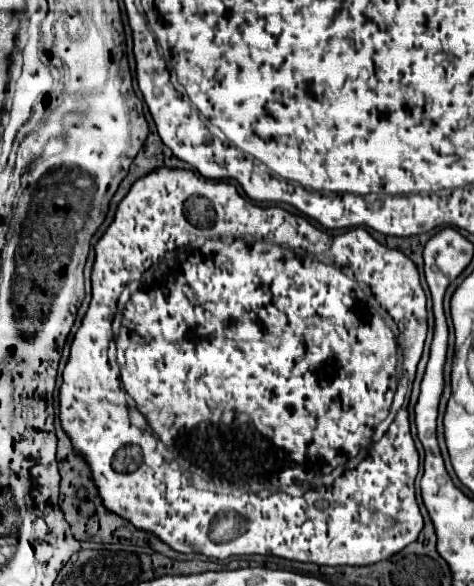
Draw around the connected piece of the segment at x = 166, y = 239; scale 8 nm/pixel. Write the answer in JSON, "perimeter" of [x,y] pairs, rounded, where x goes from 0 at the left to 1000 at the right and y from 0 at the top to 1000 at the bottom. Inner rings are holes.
{"perimeter":[[[331,287],[331,290],[327,290],[327,294],[319,294],[319,297],[310,297],[310,300],[302,300],[302,304],[293,304],[293,307],[289,307],[289,311],[285,311],[285,314],[281,314],[281,317],[276,317],[276,324],[272,324],[272,328],[268,328],[268,334],[264,334],[264,338],[259,338],[259,341],[255,341],[255,345],[251,345],[251,355],[247,355],[247,365],[243,365],[243,375],[238,375],[238,379],[234,379],[234,386],[230,386],[230,389],[226,389],[226,396],[222,396],[222,399],[217,399],[217,403],[213,403],[213,410],[209,410],[209,413],[205,413],[205,420],[200,420],[200,433],[205,433],[205,437],[200,437],[200,451],[196,451],[196,468],[192,468],[192,481],[196,481],[196,512],[192,512],[192,519],[188,519],[188,529],[184,529],[184,536],[179,536],[179,543],[175,543],[175,549],[171,549],[171,556],[167,556],[167,563],[162,563],[162,570],[158,570],[158,577],[154,577],[154,587],[150,587],[150,590],[154,590],[154,597],[150,597],[150,604],[146,604],[146,614],[141,614],[141,621],[137,621],[137,631],[133,631],[133,655],[129,655],[129,724],[133,724],[133,734],[137,734],[137,737],[141,737],[141,741],[146,741],[146,747],[150,747],[150,754],[154,754],[154,765],[158,765],[158,768],[167,768],[167,771],[171,771],[171,775],[175,775],[175,778],[179,778],[179,785],[184,785],[184,792],[188,792],[188,795],[192,795],[192,805],[196,805],[196,819],[200,819],[200,826],[205,826],[205,833],[209,833],[209,843],[213,843],[213,850],[217,850],[217,860],[222,860],[222,867],[230,867],[230,870],[234,870],[234,874],[243,874],[243,877],[251,877],[251,881],[259,881],[259,884],[268,884],[268,887],[272,887],[272,891],[276,891],[276,894],[281,894],[281,898],[285,898],[285,901],[297,901],[297,904],[310,904],[310,908],[323,908],[323,911],[327,911],[327,915],[335,915],[335,918],[340,918],[340,922],[344,922],[344,925],[352,925],[352,928],[357,928],[357,932],[361,932],[361,935],[365,935],[365,939],[373,939],[373,942],[424,942],[424,945],[432,945],[432,949],[449,949],[449,952],[462,952],[462,956],[466,956],[466,952],[479,952],[479,949],[513,949],[513,945],[576,945],[576,949],[589,949],[589,952],[605,952],[605,956],[631,956],[631,959],[660,959],[660,962],[690,962],[690,966],[778,966],[778,962],[791,962],[791,959],[804,959],[804,956],[812,956],[812,952],[821,952],[821,949],[829,949],[829,945],[838,945],[838,942],[846,942],[846,935],[854,935],[854,932],[863,932],[863,928],[867,928],[867,925],[871,925],[871,922],[880,922],[880,915],[884,915],[884,908],[888,908],[888,901],[892,901],[892,881],[888,881],[888,874],[884,874],[884,863],[880,863],[880,857],[876,857],[876,829],[871,829],[871,823],[876,823],[876,812],[880,812],[880,799],[884,799],[884,775],[880,775],[880,765],[876,765],[876,758],[871,758],[871,747],[869,747],[869,742],[867,742],[867,735],[865,735],[865,722],[863,722],[863,706],[861,706],[861,701],[859,701],[859,695],[857,695],[857,691],[852,691],[852,693],[850,693],[850,695],[848,695],[848,696],[846,696],[846,700],[842,700],[842,703],[838,703],[838,710],[833,710],[833,717],[829,717],[829,724],[825,724],[825,727],[821,727],[821,734],[816,734],[816,737],[812,737],[812,741],[808,741],[808,747],[804,747],[804,751],[800,751],[800,754],[795,754],[795,758],[783,758],[783,761],[778,761],[778,765],[774,765],[774,771],[770,771],[770,778],[766,778],[766,782],[762,782],[762,788],[757,788],[757,792],[753,792],[753,795],[749,795],[749,802],[745,802],[745,805],[724,805],[724,809],[719,809],[719,812],[715,812],[715,816],[711,816],[711,819],[707,819],[707,823],[703,823],[703,829],[698,829],[698,833],[669,833],[669,836],[665,836],[665,840],[643,840],[643,843],[639,843],[639,850],[635,850],[635,853],[618,853],[618,846],[614,846],[614,843],[605,843],[605,840],[576,840],[576,836],[580,836],[580,833],[576,833],[576,829],[580,829],[580,826],[568,826],[568,823],[572,823],[572,819],[576,819],[576,812],[568,812],[568,816],[563,816],[563,812],[559,812],[559,805],[555,805],[555,795],[559,795],[559,802],[563,802],[563,805],[572,805],[572,799],[568,799],[568,792],[572,792],[572,785],[576,785],[576,778],[584,778],[584,771],[601,771],[601,778],[618,778],[618,826],[635,826],[635,805],[656,805],[656,802],[665,802],[665,795],[715,795],[715,792],[728,792],[728,788],[732,788],[732,785],[741,785],[741,782],[749,782],[749,778],[753,778],[753,775],[757,775],[757,768],[762,768],[762,765],[770,765],[770,761],[774,761],[774,758],[778,758],[778,754],[783,754],[783,741],[787,741],[787,730],[791,730],[791,727],[795,727],[795,724],[800,724],[800,720],[804,720],[804,717],[812,717],[812,713],[816,713],[816,706],[821,706],[821,693],[825,693],[825,686],[829,686],[829,669],[833,669],[833,662],[838,662],[838,631],[833,631],[833,604],[838,604],[838,580],[842,580],[842,597],[846,597],[846,608],[850,608],[850,642],[854,642],[854,645],[859,645],[859,648],[863,648],[863,667],[865,667],[865,666],[867,666],[867,662],[869,662],[869,654],[871,654],[871,645],[876,645],[876,638],[878,638],[878,631],[880,631],[880,621],[882,621],[882,618],[884,618],[884,614],[886,614],[886,611],[888,611],[888,606],[890,606],[890,601],[892,601],[892,592],[895,592],[895,585],[897,585],[897,573],[901,573],[901,526],[897,526],[897,522],[901,522],[901,509],[897,509],[897,498],[892,498],[892,491],[888,491],[888,485],[884,485],[884,464],[880,464],[880,454],[876,454],[876,451],[871,451],[871,447],[867,447],[867,444],[863,444],[863,440],[859,440],[859,437],[854,437],[854,433],[850,433],[850,430],[842,430],[842,427],[825,427],[825,423],[812,423],[812,420],[804,420],[804,416],[800,416],[800,413],[795,413],[795,410],[791,410],[791,406],[783,406],[783,403],[778,403],[778,396],[774,396],[774,392],[766,392],[766,389],[749,389],[749,392],[736,392],[736,396],[724,396],[724,399],[711,399],[711,403],[703,403],[703,399],[690,399],[690,396],[681,396],[681,392],[669,392],[669,389],[665,389],[665,386],[656,386],[656,382],[652,382],[652,379],[648,379],[648,375],[643,375],[643,372],[631,372],[631,369],[622,369],[622,365],[614,365],[614,362],[605,362],[605,358],[597,358],[597,355],[589,355],[589,352],[568,352],[568,355],[551,355],[551,352],[542,352],[542,348],[534,348],[534,345],[530,345],[530,341],[521,341],[521,338],[513,338],[513,334],[504,334],[504,328],[500,328],[500,321],[496,321],[496,314],[487,314],[487,311],[466,311],[466,307],[441,307],[441,304],[428,304],[428,300],[420,300],[420,297],[416,297],[416,294],[407,294],[407,290],[357,290],[357,287]],[[665,406],[669,406],[669,410],[673,410],[673,406],[690,406],[690,410],[686,410],[686,413],[677,413],[677,416],[690,416],[690,423],[686,423],[686,427],[681,427],[681,437],[690,437],[690,440],[694,440],[694,444],[698,444],[698,451],[707,451],[707,454],[698,454],[698,451],[677,451],[677,447],[673,447],[673,440],[669,440],[669,437],[656,437],[656,433],[648,433],[648,430],[643,430],[643,427],[639,427],[639,423],[635,423],[635,416],[639,416],[639,413],[665,413]],[[340,451],[348,451],[348,454],[352,454],[352,464],[348,464],[348,461],[340,461],[340,464],[331,464],[331,468],[327,468],[327,471],[331,471],[331,474],[327,474],[327,485],[319,485],[319,488],[314,488],[314,498],[302,498],[302,495],[297,495],[297,498],[289,498],[289,502],[281,502],[281,509],[276,509],[276,512],[272,512],[272,515],[268,515],[268,526],[264,526],[264,532],[259,532],[259,560],[255,560],[255,573],[251,573],[251,577],[243,577],[243,580],[247,580],[247,618],[251,618],[251,625],[255,625],[255,648],[259,648],[259,659],[264,659],[264,666],[268,666],[268,669],[272,669],[272,676],[281,676],[281,683],[285,683],[285,686],[289,686],[289,696],[293,696],[293,700],[297,700],[297,703],[302,703],[302,710],[306,710],[306,717],[310,717],[310,724],[314,724],[314,727],[319,727],[319,730],[323,730],[323,734],[319,734],[319,730],[310,730],[310,734],[297,734],[297,730],[289,730],[289,727],[281,727],[281,724],[276,724],[276,720],[272,720],[272,706],[268,706],[268,696],[272,696],[272,693],[268,693],[268,669],[264,669],[264,666],[259,666],[259,662],[255,662],[255,655],[251,655],[251,648],[247,648],[247,638],[243,638],[243,631],[238,631],[238,628],[234,628],[234,621],[230,621],[230,614],[226,614],[226,590],[230,590],[230,584],[234,584],[234,546],[238,546],[238,543],[243,543],[243,532],[247,532],[247,515],[251,515],[251,502],[255,502],[255,498],[259,498],[259,495],[264,495],[264,491],[268,491],[268,488],[272,488],[272,485],[276,485],[276,481],[285,481],[285,478],[293,478],[293,474],[297,474],[297,471],[302,471],[302,464],[310,464],[310,461],[314,461],[314,457],[319,457],[319,454],[340,454]],[[728,454],[732,454],[732,457],[741,457],[741,464],[749,464],[749,478],[753,478],[753,481],[770,481],[770,488],[774,488],[774,491],[778,491],[778,495],[783,495],[783,502],[787,502],[787,505],[791,505],[791,509],[795,509],[795,515],[800,515],[800,522],[804,522],[804,526],[808,526],[808,529],[812,529],[812,532],[816,532],[816,536],[821,536],[821,539],[825,539],[825,543],[829,543],[829,546],[833,546],[833,549],[842,549],[842,553],[838,553],[838,556],[846,556],[846,560],[842,560],[842,577],[838,577],[838,580],[833,580],[833,573],[829,573],[829,567],[825,567],[825,563],[821,563],[821,560],[816,560],[816,553],[812,553],[812,549],[808,549],[808,546],[804,546],[804,543],[800,543],[800,539],[795,539],[795,536],[787,536],[787,532],[783,532],[783,526],[778,526],[778,519],[774,519],[774,509],[770,509],[770,502],[766,502],[766,495],[762,495],[762,491],[757,491],[757,485],[753,485],[753,481],[749,481],[749,478],[741,478],[741,474],[732,474],[732,471],[728,471],[728,468],[724,468],[724,461],[719,461],[719,457],[728,457]],[[563,457],[589,457],[589,481],[601,481],[601,468],[597,468],[597,464],[601,464],[601,461],[597,461],[597,457],[618,457],[618,474],[614,474],[614,478],[618,478],[618,491],[614,491],[614,495],[618,495],[618,498],[605,498],[605,505],[610,505],[610,502],[614,502],[614,505],[618,505],[618,509],[601,509],[601,498],[597,498],[597,505],[593,505],[593,509],[589,509],[589,505],[584,505],[584,509],[572,509],[572,502],[568,502],[568,505],[563,505],[563,495],[568,495],[568,491],[563,491]],[[605,590],[610,590],[610,594],[614,594],[614,590],[618,590],[618,597],[614,597],[614,604],[605,604],[605,608],[601,608],[601,594],[605,594]],[[323,737],[331,737],[331,744],[335,744],[335,751],[340,751],[340,754],[344,754],[344,758],[348,758],[348,768],[352,768],[352,775],[348,775],[348,778],[352,778],[352,785],[361,785],[361,788],[369,788],[369,792],[373,792],[373,795],[378,795],[378,799],[382,799],[382,802],[386,802],[386,805],[390,805],[390,809],[395,809],[395,812],[403,812],[403,816],[407,816],[407,812],[424,812],[424,816],[428,816],[428,819],[437,819],[437,823],[445,823],[445,826],[454,826],[454,836],[458,836],[458,840],[445,840],[445,836],[416,836],[416,833],[411,833],[411,829],[407,829],[407,819],[403,819],[403,816],[395,816],[395,812],[390,812],[390,809],[386,809],[386,805],[382,805],[382,802],[365,802],[365,799],[361,799],[361,792],[357,792],[357,788],[340,788],[340,775],[335,775],[335,771],[331,771],[331,744],[327,744],[327,741],[323,741]],[[492,805],[496,805],[496,809],[500,809],[500,805],[504,805],[504,809],[508,809],[508,826],[496,826],[496,829],[492,829],[492,833],[487,833],[487,836],[496,836],[496,840],[500,840],[500,843],[517,843],[517,853],[492,853],[492,850],[483,850],[483,846],[470,846],[470,843],[462,843],[462,840],[470,840],[470,836],[475,836],[475,826],[492,826]],[[479,874],[496,874],[496,877],[504,877],[504,881],[513,881],[513,884],[517,884],[517,887],[521,887],[521,894],[466,894],[466,891],[462,891],[462,887],[470,887],[470,881],[475,881],[475,877],[479,877]]]}

